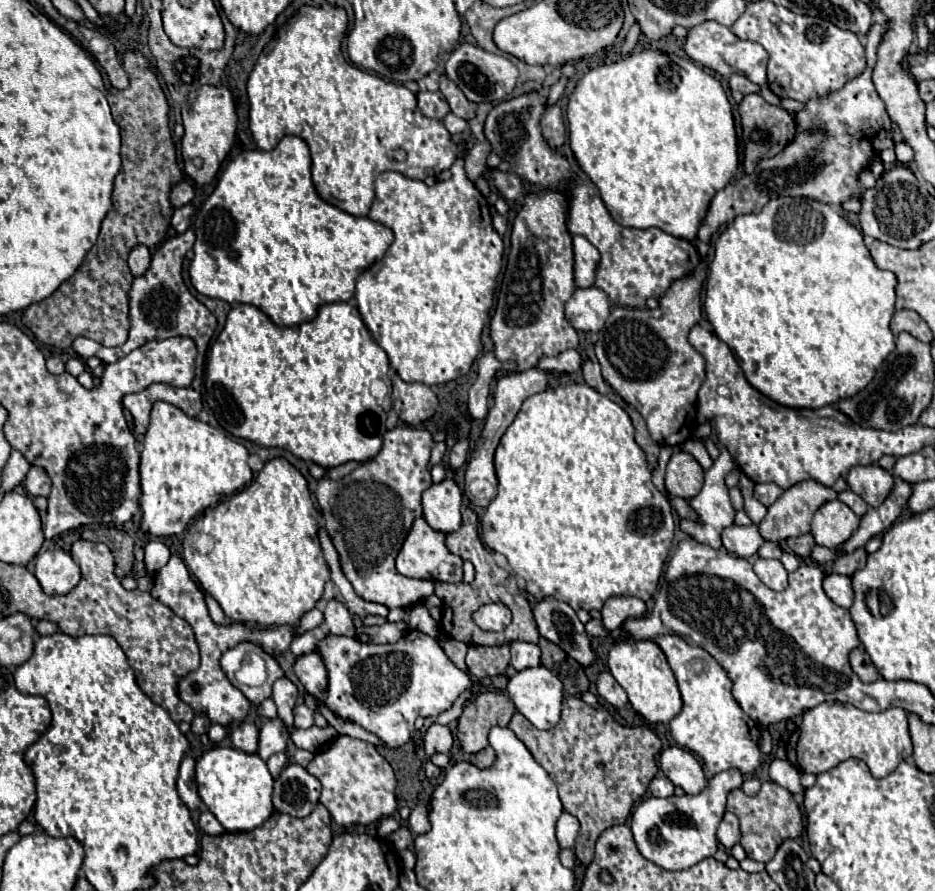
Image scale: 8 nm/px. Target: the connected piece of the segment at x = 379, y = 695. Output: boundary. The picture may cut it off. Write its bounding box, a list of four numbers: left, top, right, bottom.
[316,630,472,748]

